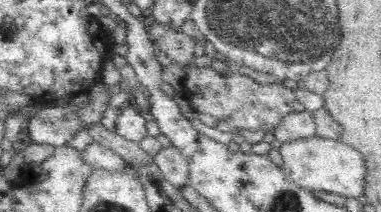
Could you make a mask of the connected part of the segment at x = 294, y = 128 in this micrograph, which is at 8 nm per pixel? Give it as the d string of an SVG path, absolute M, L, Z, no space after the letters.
M304 110L287 113L273 129L273 135L276 141L283 144L316 136L316 124L312 112Z

